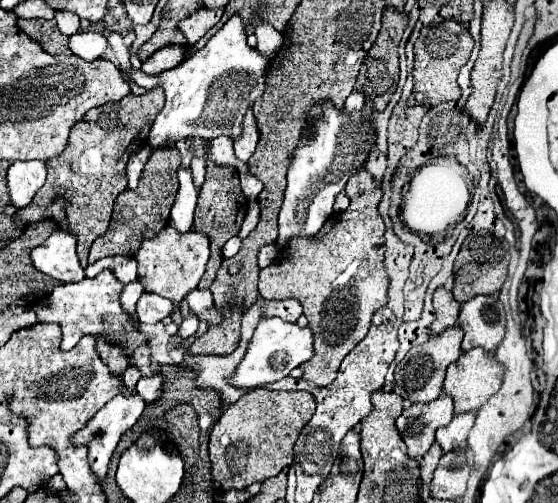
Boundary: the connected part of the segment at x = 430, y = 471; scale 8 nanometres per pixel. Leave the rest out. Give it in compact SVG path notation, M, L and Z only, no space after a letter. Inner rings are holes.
M434 443L430 447L430 451L420 459L420 471L422 471L422 481L424 485L430 485L432 481L432 475L434 475L434 469L438 467L438 459L442 457L442 449L438 443Z

